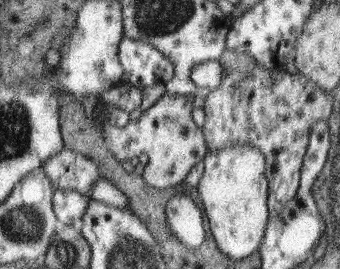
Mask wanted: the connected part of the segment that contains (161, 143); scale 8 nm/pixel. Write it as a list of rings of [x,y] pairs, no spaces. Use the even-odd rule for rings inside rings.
[[[165,93],[152,107],[143,111],[137,121],[130,120],[124,127],[106,125],[103,129],[103,137],[108,144],[108,149],[121,162],[131,160],[132,157],[139,157],[141,153],[148,155],[148,162],[142,177],[148,185],[154,188],[164,189],[180,184],[180,181],[184,181],[184,177],[190,173],[192,165],[202,161],[206,154],[207,143],[204,143],[202,131],[192,121],[192,101],[194,101],[192,95],[178,97],[176,94]]]

